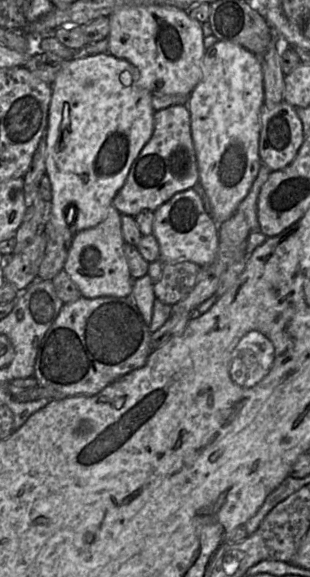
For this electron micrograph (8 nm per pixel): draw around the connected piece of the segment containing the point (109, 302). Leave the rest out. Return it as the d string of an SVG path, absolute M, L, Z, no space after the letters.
M132 296L80 297L74 302L63 304L60 313L46 332L38 348L34 377L38 386L58 394L58 399L70 396L93 396L126 374L141 368L153 351L150 328Z

